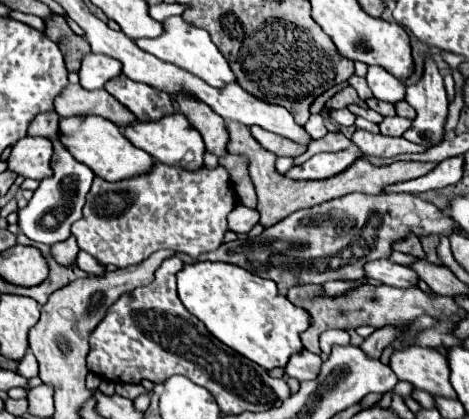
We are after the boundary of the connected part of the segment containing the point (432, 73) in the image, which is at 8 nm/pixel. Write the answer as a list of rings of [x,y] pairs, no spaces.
[[[433,60],[425,62],[423,78],[417,84],[407,86],[405,100],[415,108],[417,116],[411,128],[405,130],[403,138],[425,148],[441,144],[449,114],[449,100],[443,86],[443,76]]]

